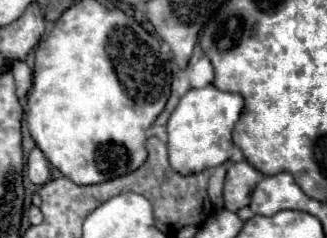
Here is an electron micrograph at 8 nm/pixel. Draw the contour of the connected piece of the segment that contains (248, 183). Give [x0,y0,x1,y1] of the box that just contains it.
[223,160,261,212]

